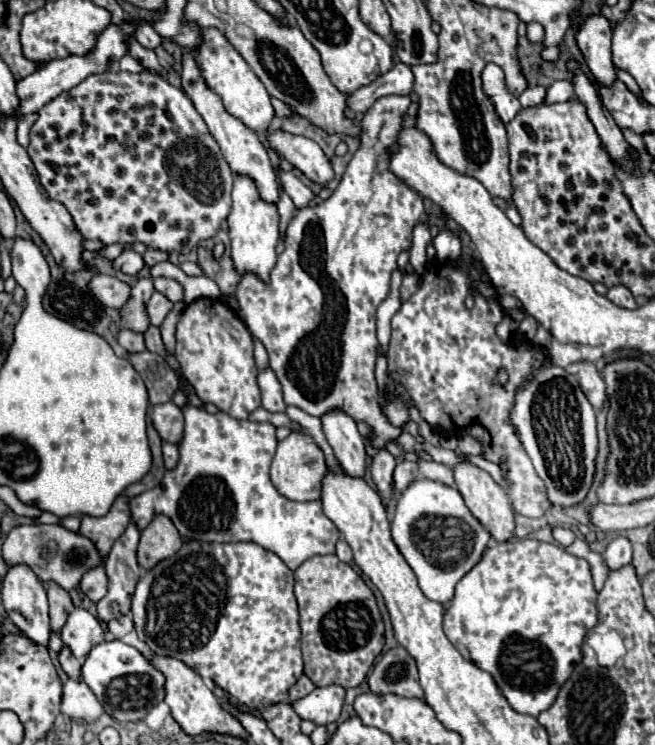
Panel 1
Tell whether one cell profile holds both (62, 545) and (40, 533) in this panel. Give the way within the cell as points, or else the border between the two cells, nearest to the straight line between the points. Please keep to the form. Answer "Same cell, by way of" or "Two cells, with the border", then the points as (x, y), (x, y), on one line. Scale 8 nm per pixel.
Same cell, by way of (61, 541)

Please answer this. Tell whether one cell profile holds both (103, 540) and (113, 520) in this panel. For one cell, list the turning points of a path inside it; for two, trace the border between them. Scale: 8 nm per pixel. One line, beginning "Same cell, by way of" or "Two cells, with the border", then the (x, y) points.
Same cell, by way of (108, 530)

